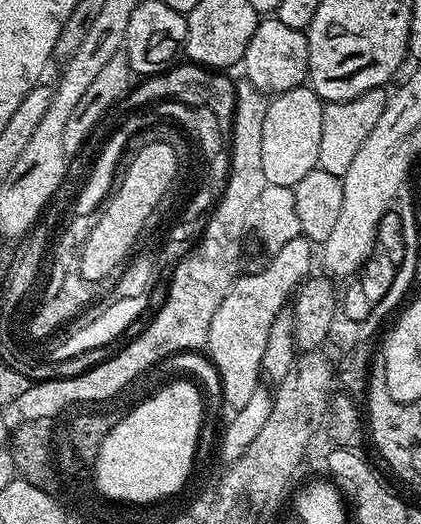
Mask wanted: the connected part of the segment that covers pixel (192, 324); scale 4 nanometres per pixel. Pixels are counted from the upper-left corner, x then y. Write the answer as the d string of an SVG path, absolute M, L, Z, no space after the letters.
M243 79L235 87L235 122L231 124L230 136L235 142L229 145L229 172L226 174L226 184L214 208L206 218L202 236L187 250L186 255L176 263L176 267L169 273L170 285L167 291L167 302L159 309L154 310L149 327L137 335L137 339L127 341L113 359L105 363L97 363L89 371L64 381L41 381L33 383L29 391L22 395L17 404L17 410L24 422L43 421L47 418L58 418L64 412L66 404L72 398L105 397L114 393L124 382L131 377L143 377L150 372L159 361L173 358L176 354L199 351L206 346L209 339L209 323L213 323L213 315L217 315L217 307L221 307L221 299L233 287L236 277L240 276L239 260L243 257L243 236L249 233L249 218L253 203L257 203L257 195L265 191L265 166L261 159L261 127L265 127L265 111L267 110L268 94L263 93L249 80Z

